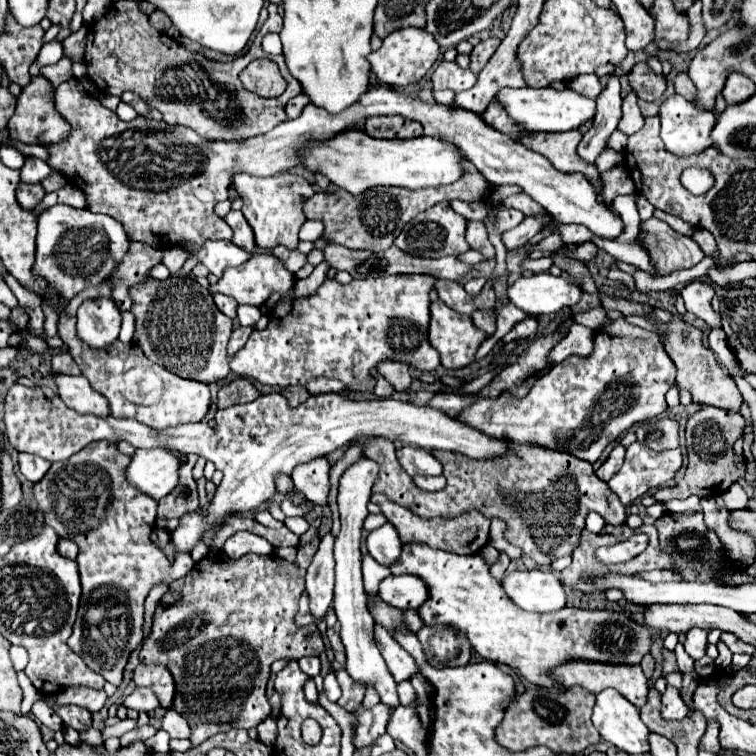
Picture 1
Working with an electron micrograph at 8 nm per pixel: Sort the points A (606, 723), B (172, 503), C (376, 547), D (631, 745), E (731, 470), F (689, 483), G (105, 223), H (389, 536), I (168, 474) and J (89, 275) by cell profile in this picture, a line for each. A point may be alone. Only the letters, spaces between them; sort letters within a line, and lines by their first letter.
A D
B
C H
E F
G J
I

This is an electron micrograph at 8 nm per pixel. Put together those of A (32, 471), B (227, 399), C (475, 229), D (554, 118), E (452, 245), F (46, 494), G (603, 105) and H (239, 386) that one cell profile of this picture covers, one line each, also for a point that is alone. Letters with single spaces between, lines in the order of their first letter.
A
B H
C
D
E
F
G

